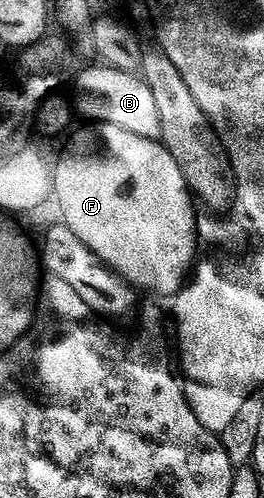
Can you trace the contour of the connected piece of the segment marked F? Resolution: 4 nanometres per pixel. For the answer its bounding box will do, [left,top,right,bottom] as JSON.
[52,124,200,296]

